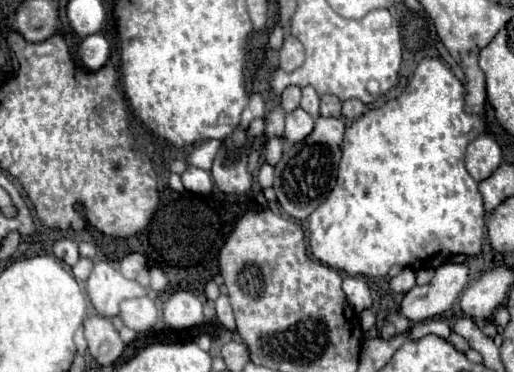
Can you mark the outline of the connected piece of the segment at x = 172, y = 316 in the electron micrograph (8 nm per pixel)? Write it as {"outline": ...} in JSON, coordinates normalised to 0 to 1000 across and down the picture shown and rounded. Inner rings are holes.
{"outline":[[[342,785],[319,817],[319,860],[342,887],[389,876],[397,866],[393,812],[374,785]]]}

